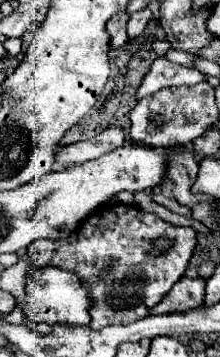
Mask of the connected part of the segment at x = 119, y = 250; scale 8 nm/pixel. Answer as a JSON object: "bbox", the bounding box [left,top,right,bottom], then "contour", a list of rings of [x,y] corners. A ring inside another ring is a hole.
{"bbox":[28,206,196,328],"contour":[[[108,206],[102,208],[80,226],[76,234],[62,240],[34,240],[28,246],[30,264],[44,268],[48,264],[78,274],[90,286],[94,306],[90,310],[90,328],[104,328],[112,324],[132,324],[146,318],[150,308],[170,292],[182,278],[192,252],[196,248],[196,232],[192,228],[174,226],[156,214],[148,214],[136,206]],[[152,238],[172,238],[174,246],[160,254],[148,256]]]}

